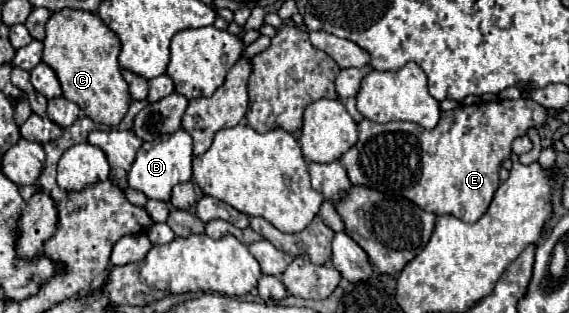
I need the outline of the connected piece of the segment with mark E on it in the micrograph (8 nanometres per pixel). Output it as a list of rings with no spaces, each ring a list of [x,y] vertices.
[[[522,96],[518,100],[496,100],[486,104],[458,106],[454,110],[442,112],[440,122],[434,130],[424,130],[414,122],[386,122],[376,124],[372,120],[362,120],[358,124],[358,144],[354,144],[342,158],[348,178],[352,184],[364,184],[368,188],[376,188],[384,194],[398,194],[426,212],[436,216],[450,214],[462,222],[476,222],[488,210],[498,186],[500,186],[500,168],[502,162],[512,154],[512,142],[518,136],[526,136],[530,128],[546,126],[548,110],[536,104],[532,98]]]

